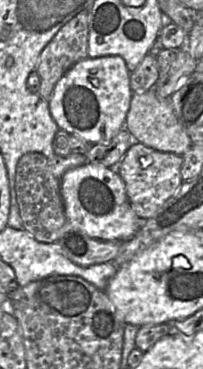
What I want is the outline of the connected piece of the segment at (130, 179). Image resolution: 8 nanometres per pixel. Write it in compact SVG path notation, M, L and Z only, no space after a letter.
M132 144L120 160L118 174L125 182L130 206L142 220L153 217L178 191L184 182L181 176L182 156L157 151L145 144Z

